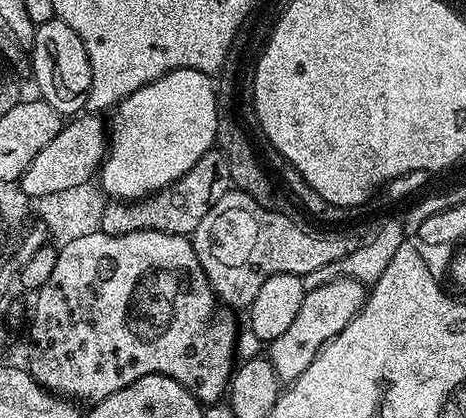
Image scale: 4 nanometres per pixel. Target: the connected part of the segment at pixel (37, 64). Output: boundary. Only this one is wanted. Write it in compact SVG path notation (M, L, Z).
M54 19L34 28L31 77L37 80L40 100L55 107L57 113L77 115L85 109L85 98L91 87L91 63L87 59L87 47L83 47L83 39L79 39L79 35L75 35L67 23Z

